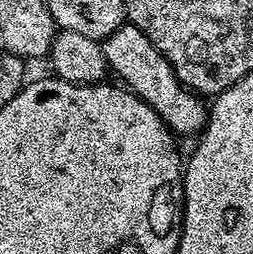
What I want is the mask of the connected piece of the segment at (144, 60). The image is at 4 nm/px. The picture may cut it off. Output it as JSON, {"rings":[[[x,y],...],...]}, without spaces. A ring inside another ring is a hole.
{"rings":[[[133,25],[118,27],[108,39],[102,40],[103,56],[107,58],[108,68],[120,75],[122,82],[135,96],[144,99],[161,117],[163,124],[176,136],[198,136],[207,125],[209,107],[195,92],[184,87],[183,82],[175,76],[171,62]]]}

